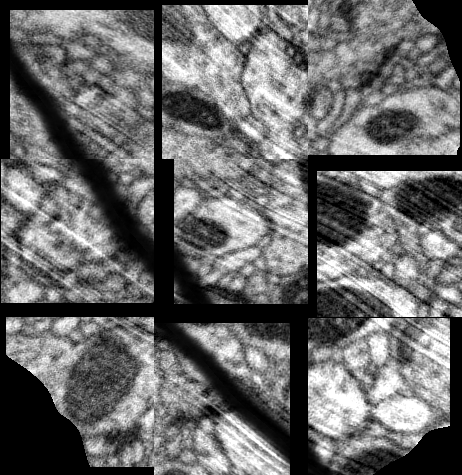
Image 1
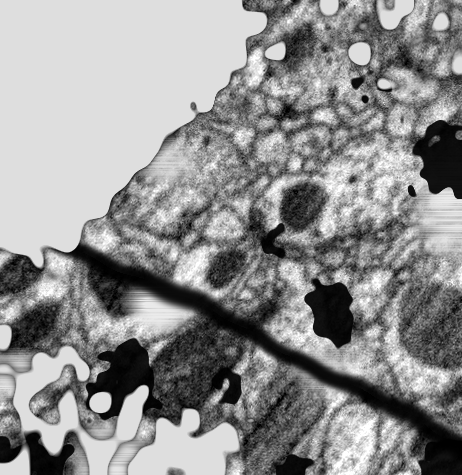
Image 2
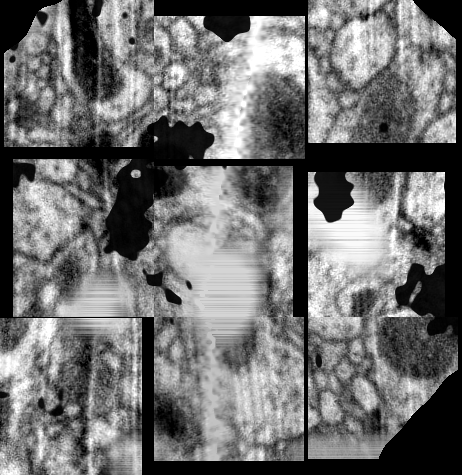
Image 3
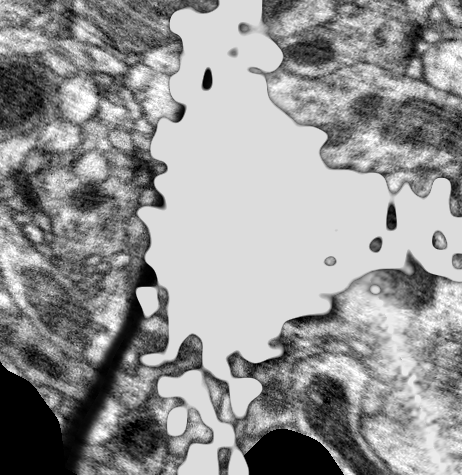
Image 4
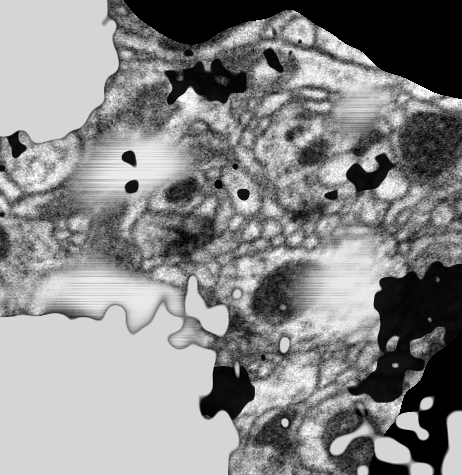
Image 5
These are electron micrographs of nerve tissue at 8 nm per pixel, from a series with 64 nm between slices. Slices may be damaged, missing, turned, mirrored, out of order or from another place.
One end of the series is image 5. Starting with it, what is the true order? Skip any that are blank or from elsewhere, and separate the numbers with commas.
5, 4, 3, 2, 1

